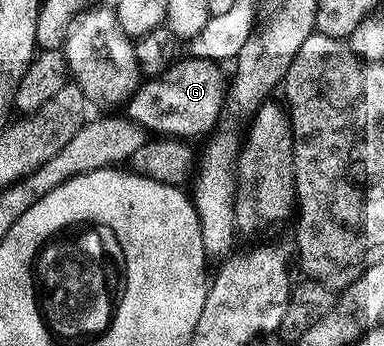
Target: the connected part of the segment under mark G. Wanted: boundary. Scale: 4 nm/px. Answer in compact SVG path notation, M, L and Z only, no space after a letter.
M192 57L184 60L175 61L162 75L139 85L124 106L129 121L147 132L155 130L155 135L177 136L183 140L194 140L197 134L209 135L219 125L218 113L223 113L228 93L227 79L222 79L218 71L221 70L219 63Z

